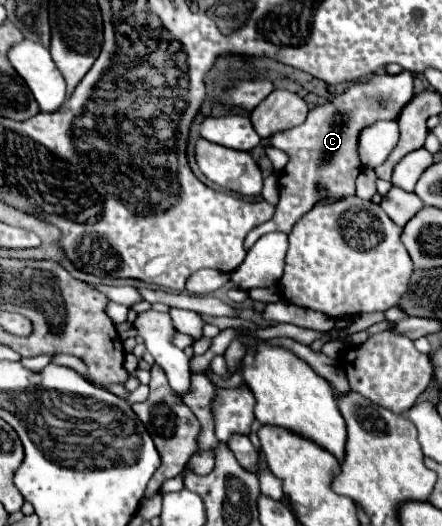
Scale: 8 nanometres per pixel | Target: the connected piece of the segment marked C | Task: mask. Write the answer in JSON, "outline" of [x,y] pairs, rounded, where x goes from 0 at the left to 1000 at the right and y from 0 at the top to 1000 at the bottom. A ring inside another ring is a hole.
{"outline":[[[912,135],[903,143],[848,143],[839,154],[803,158],[753,192],[704,207],[676,245],[663,241],[613,257],[609,276],[640,283],[654,295],[654,310],[631,337],[636,378],[627,386],[618,416],[577,432],[559,447],[554,473],[563,473],[600,443],[654,443],[672,416],[722,382],[722,371],[713,367],[717,348],[740,356],[740,375],[785,375],[803,367],[803,340],[817,325],[817,310],[808,298],[808,253],[857,226],[898,226],[916,196],[930,192],[934,150],[939,143],[930,135]]]}

